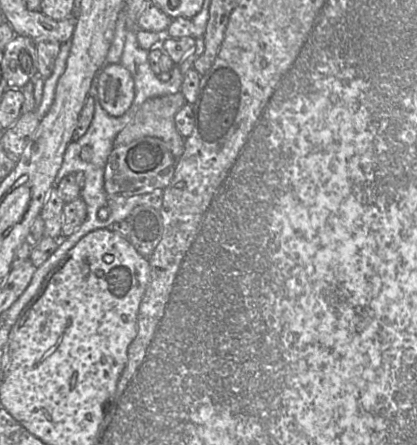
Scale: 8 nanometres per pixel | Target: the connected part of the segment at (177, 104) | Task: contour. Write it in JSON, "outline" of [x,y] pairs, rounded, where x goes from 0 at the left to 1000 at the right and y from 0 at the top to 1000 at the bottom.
{"outline":[[[432,207],[350,225],[314,274],[278,306],[273,328],[293,328],[345,306],[376,308],[400,324],[427,360],[441,339],[444,310],[420,283],[420,258],[446,234]]]}

